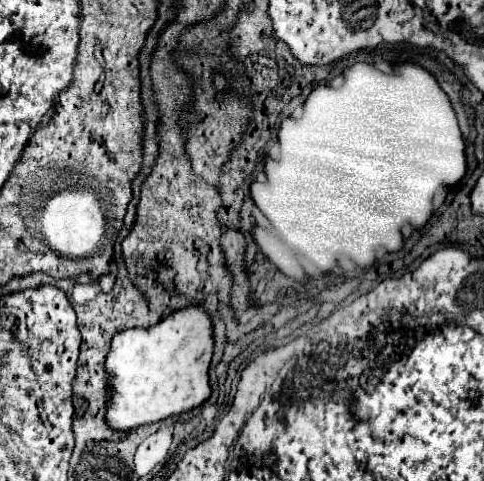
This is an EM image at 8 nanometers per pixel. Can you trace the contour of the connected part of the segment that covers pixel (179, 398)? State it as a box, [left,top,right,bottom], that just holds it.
[105,306,213,432]

